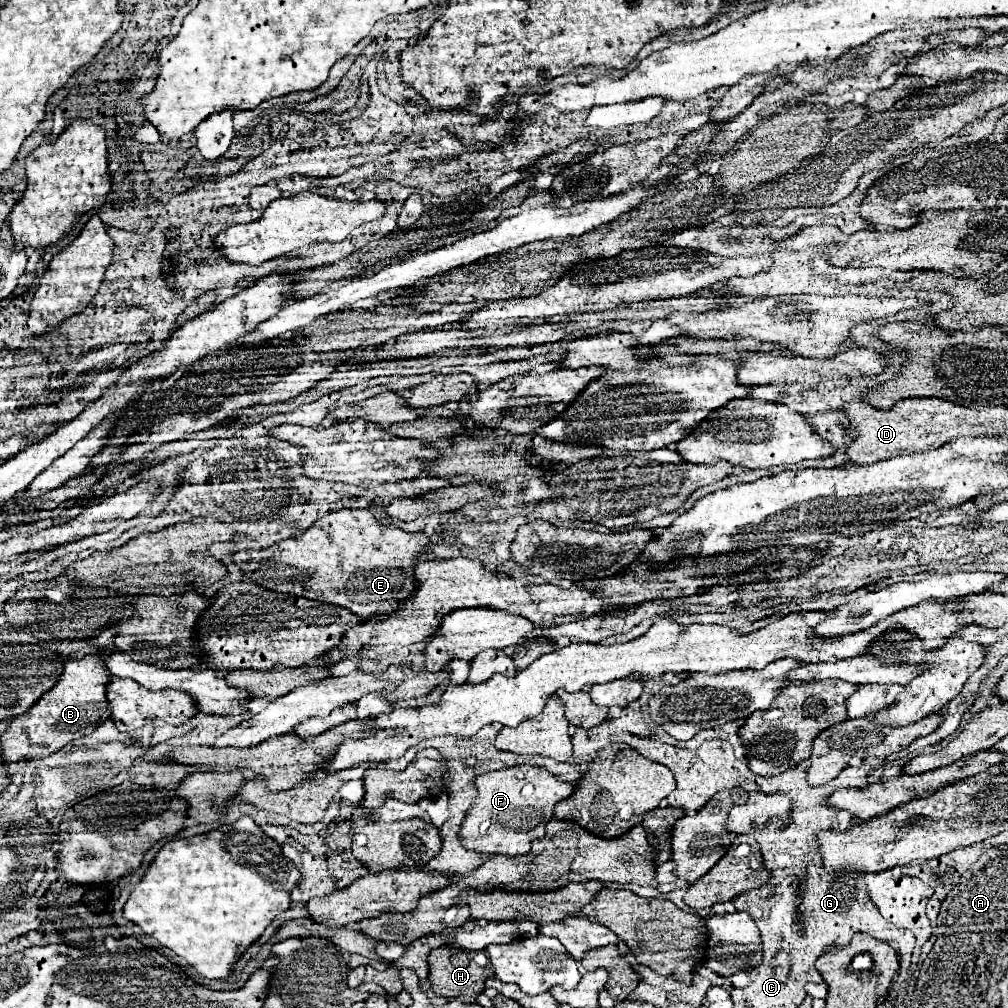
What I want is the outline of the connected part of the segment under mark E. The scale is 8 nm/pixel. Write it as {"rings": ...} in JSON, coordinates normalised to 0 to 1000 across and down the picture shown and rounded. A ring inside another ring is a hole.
{"rings":[[[340,504],[316,514],[299,532],[287,532],[271,542],[229,550],[245,575],[281,589],[334,599],[356,613],[386,609],[412,583],[410,562],[426,540],[424,532],[382,522],[366,506]]]}

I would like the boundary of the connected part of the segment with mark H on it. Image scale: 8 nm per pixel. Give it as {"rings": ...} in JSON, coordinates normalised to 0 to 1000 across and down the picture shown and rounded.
{"rings":[[[439,937],[426,946],[426,974],[432,986],[441,990],[455,990],[463,994],[471,994],[471,988],[479,984],[481,972],[490,968],[490,962],[484,951],[482,943],[457,942],[445,937]]]}

